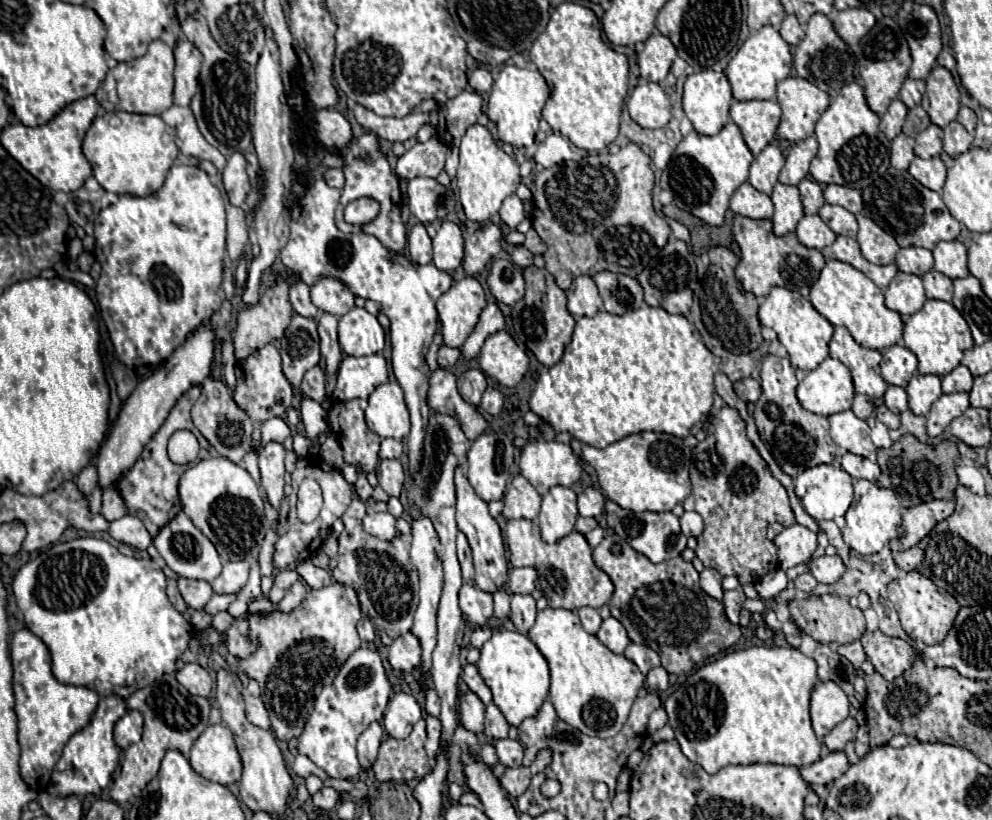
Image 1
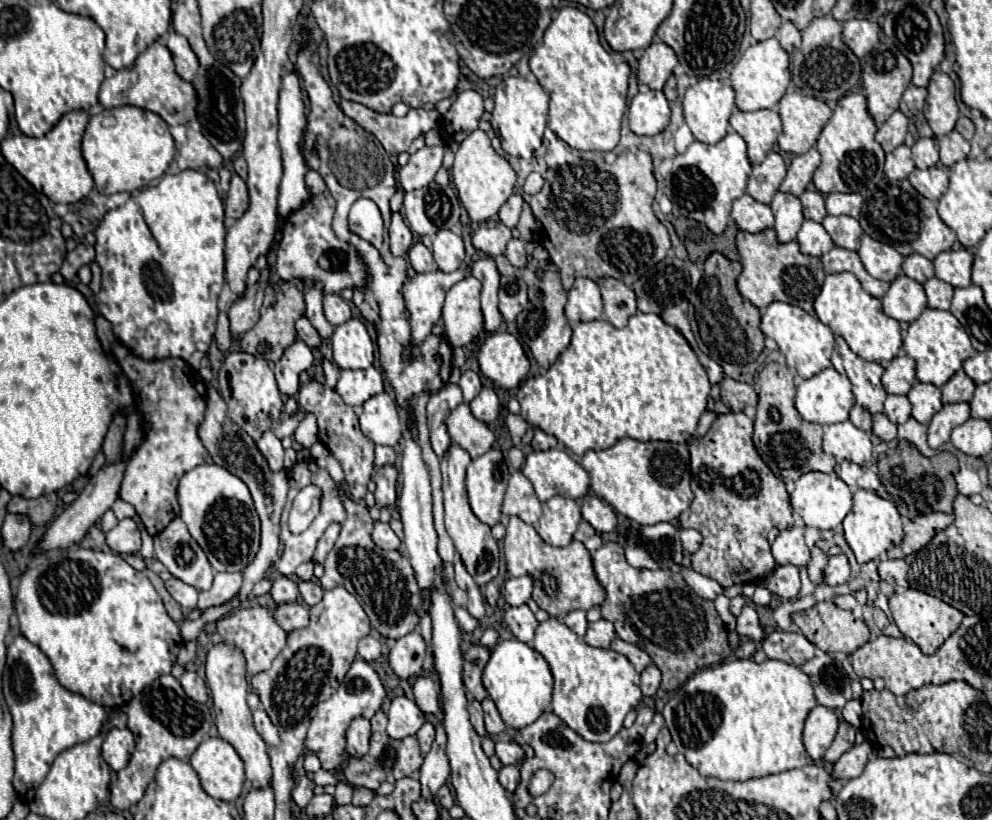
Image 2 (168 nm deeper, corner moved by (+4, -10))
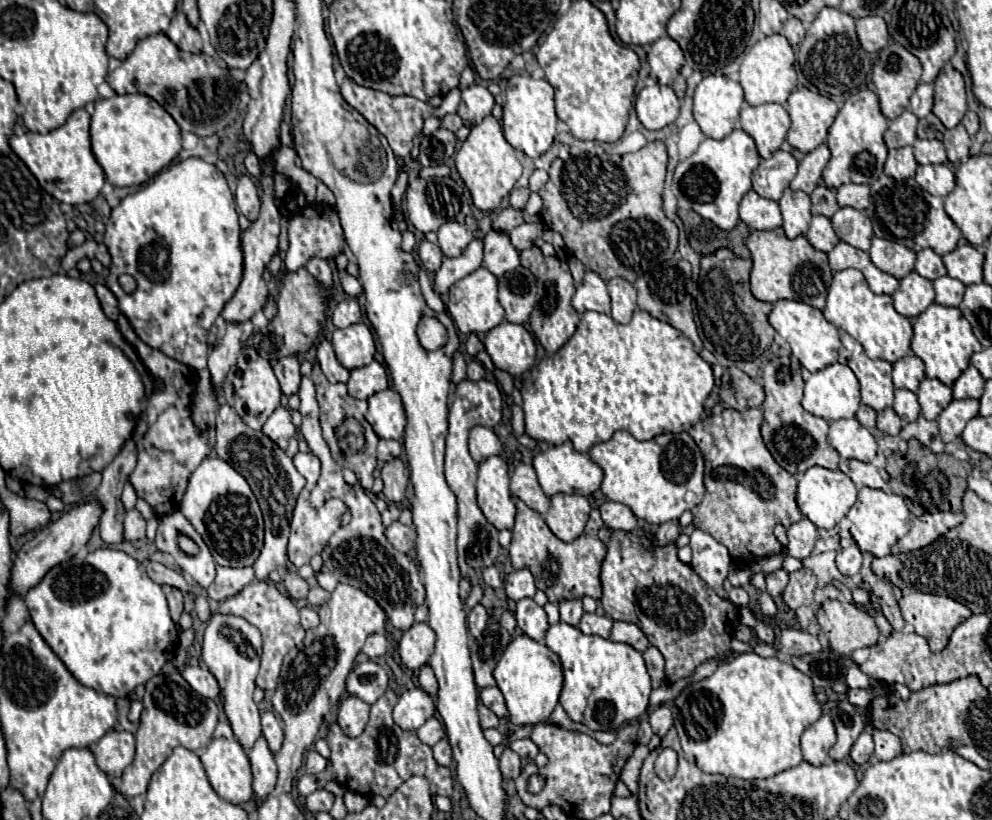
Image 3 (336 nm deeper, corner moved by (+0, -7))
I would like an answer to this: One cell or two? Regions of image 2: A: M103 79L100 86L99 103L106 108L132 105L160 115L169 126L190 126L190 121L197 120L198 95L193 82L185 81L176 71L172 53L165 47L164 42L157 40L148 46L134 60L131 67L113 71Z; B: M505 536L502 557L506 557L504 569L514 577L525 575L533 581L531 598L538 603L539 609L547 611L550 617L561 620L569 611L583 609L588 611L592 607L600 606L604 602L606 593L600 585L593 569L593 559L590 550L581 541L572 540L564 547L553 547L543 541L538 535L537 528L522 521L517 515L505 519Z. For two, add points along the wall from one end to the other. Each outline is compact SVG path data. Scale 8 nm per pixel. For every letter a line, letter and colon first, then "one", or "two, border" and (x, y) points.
A: one
B: one

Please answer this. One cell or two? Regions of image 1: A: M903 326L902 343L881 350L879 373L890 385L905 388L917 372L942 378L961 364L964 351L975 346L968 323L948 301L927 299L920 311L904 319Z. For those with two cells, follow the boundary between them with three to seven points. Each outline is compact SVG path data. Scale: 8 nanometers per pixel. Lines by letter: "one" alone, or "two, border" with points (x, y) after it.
A: two, border (901, 343), (915, 356), (917, 371)

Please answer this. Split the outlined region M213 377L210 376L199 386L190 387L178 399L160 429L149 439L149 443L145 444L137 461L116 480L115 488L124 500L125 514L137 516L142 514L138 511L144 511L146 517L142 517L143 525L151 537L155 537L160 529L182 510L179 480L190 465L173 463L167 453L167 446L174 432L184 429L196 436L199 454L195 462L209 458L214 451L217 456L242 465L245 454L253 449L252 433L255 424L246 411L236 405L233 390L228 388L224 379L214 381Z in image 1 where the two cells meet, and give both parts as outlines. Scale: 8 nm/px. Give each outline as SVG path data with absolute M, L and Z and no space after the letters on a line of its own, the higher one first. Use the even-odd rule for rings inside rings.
M214 376L204 380L201 386L201 393L191 410L191 418L198 431L210 442L212 451L217 456L225 457L236 464L242 465L243 457L253 449L252 433L255 424L243 411L236 405L233 399L233 390L228 388L224 379L214 381Z
M200 385L192 386L178 399L178 402L172 407L160 429L149 439L149 443L145 444L137 461L116 480L115 488L120 498L124 500L125 514L137 516L142 514L138 511L144 511L146 517L144 515L142 517L143 525L151 537L155 537L160 532L160 529L170 522L170 520L174 519L182 510L179 498L179 480L190 465L176 464L170 459L167 453L167 446L171 435L178 430L184 429L191 431L196 436L196 440L199 443L199 454L195 462L213 455L210 442L198 431L191 418L192 407L200 396L200 393Z

